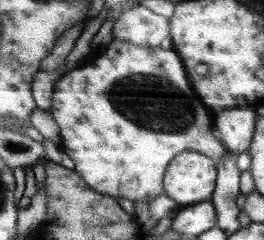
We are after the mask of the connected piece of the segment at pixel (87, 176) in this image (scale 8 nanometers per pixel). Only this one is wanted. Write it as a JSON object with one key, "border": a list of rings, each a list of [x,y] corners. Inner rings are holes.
{"border":[[[112,40],[102,54],[87,59],[86,65],[56,80],[49,111],[61,136],[59,148],[73,161],[75,173],[92,190],[114,198],[150,202],[163,192],[163,174],[178,153],[199,152],[214,164],[224,157],[224,148],[212,136],[212,120],[208,136],[208,112],[200,104],[198,95],[192,92],[179,53],[172,50],[152,50],[152,47]]]}

